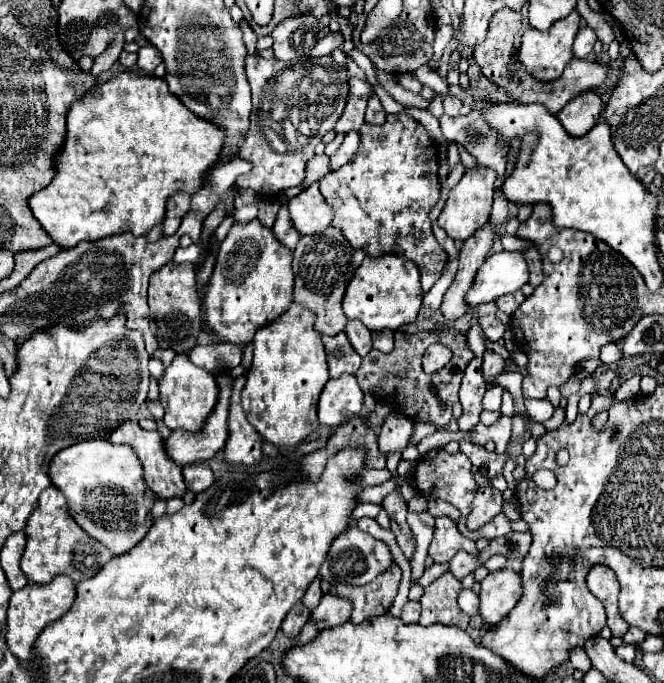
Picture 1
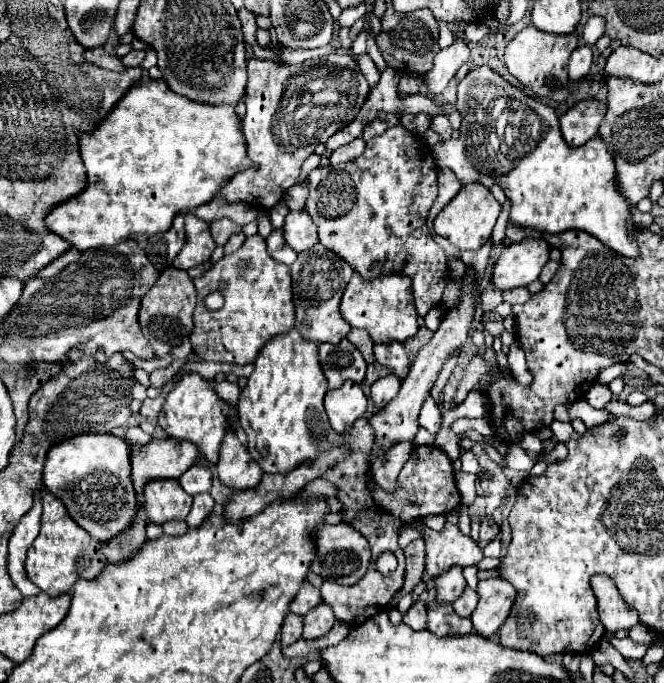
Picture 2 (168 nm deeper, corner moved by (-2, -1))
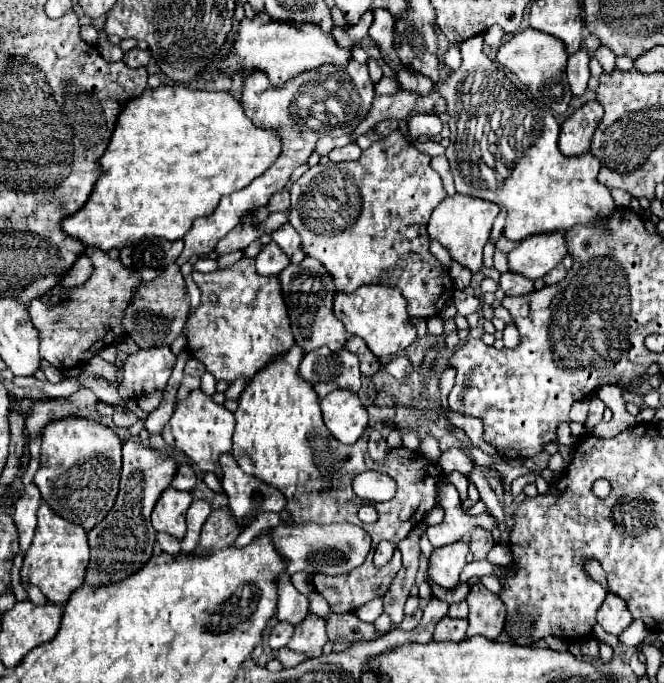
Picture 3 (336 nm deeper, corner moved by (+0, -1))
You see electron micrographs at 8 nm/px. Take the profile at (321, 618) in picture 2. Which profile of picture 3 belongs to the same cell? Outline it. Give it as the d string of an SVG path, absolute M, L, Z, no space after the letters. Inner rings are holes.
M309 613L293 633L293 639L287 643L291 651L303 653L307 657L319 657L323 645L327 643L327 631L325 631L325 621L317 617L315 613Z

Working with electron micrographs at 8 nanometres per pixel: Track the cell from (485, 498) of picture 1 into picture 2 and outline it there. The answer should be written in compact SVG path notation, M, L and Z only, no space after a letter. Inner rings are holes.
M489 517L481 521L481 533L479 533L479 547L483 549L491 539L495 539L499 533L499 525L495 521L491 521Z

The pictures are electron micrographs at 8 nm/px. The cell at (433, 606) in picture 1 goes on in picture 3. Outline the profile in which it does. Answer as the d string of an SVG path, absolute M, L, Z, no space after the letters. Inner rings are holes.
M443 617L437 627L435 627L435 641L453 641L459 643L465 639L465 631L467 631L467 619L451 619L451 617Z

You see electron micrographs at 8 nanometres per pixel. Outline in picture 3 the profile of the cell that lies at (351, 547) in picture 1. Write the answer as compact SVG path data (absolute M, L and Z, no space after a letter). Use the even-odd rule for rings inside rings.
M335 523L335 525L277 525L267 531L273 537L273 545L277 553L289 561L287 573L293 575L297 571L305 573L325 573L325 575L343 575L347 571L353 571L359 567L369 549L371 549L371 537L369 533L351 523Z

